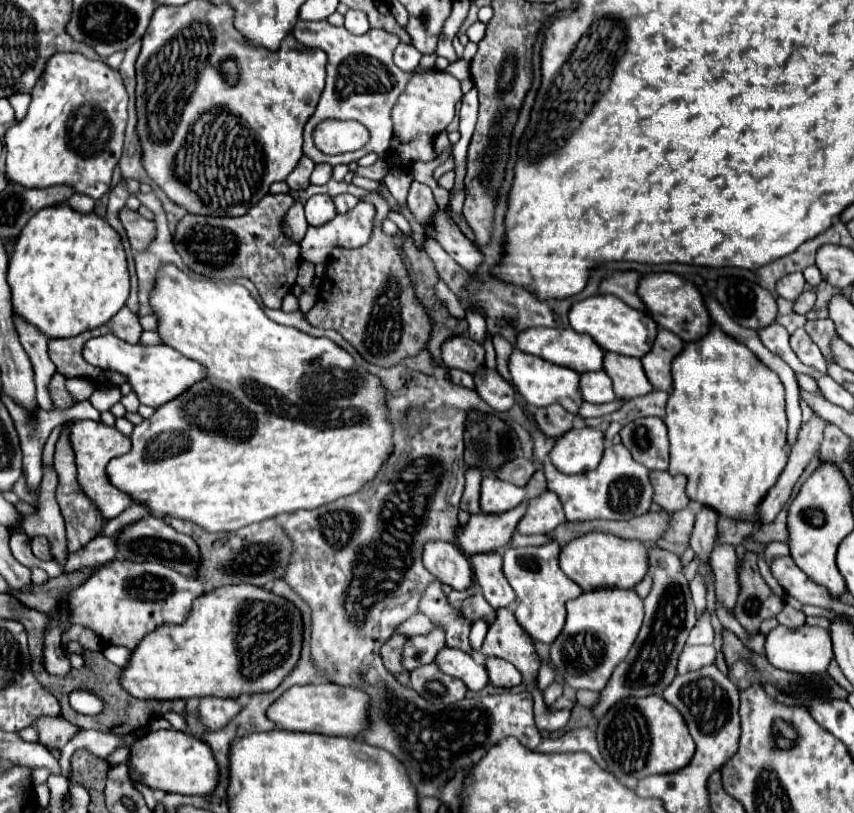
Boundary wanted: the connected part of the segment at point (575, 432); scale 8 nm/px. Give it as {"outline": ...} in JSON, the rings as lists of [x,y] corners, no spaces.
{"outline":[[[572,428],[562,434],[550,450],[550,462],[564,474],[594,470],[604,450],[604,434],[594,428]]]}

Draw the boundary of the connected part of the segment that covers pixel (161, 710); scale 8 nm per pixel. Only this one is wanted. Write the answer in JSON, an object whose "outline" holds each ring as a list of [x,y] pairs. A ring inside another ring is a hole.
{"outline":[[[84,650],[82,658],[84,658],[84,666],[80,670],[72,668],[62,678],[46,674],[46,668],[42,668],[40,672],[34,672],[36,678],[42,680],[42,684],[58,698],[58,702],[62,706],[62,716],[66,716],[66,720],[70,720],[72,724],[76,724],[80,728],[94,728],[94,730],[100,730],[100,732],[112,732],[112,734],[118,734],[118,736],[126,736],[126,734],[132,734],[134,730],[140,730],[140,728],[148,726],[152,716],[162,716],[166,712],[178,712],[178,714],[186,712],[186,700],[140,700],[140,698],[134,698],[132,694],[128,694],[120,686],[120,676],[122,676],[124,668],[108,662],[102,656],[102,652]],[[76,688],[88,688],[90,692],[102,696],[106,700],[104,712],[98,714],[98,716],[84,716],[84,714],[78,714],[76,710],[72,710],[72,706],[68,704],[68,694]]]}

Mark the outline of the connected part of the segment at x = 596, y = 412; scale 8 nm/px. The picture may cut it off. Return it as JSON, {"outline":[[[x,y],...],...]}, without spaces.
{"outline":[[[614,400],[614,402],[608,402],[608,404],[588,404],[584,402],[582,404],[582,410],[580,410],[580,416],[582,418],[592,418],[592,416],[608,416],[612,412],[616,412],[618,408],[622,408],[628,400]]]}

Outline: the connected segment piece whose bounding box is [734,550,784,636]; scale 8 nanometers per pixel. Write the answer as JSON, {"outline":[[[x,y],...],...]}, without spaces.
{"outline":[[[746,550],[740,566],[740,594],[734,606],[736,620],[750,636],[754,636],[758,634],[760,622],[774,618],[778,610],[782,610],[782,606],[784,604],[780,602],[780,598],[774,596],[774,592],[758,572],[756,552]]]}

